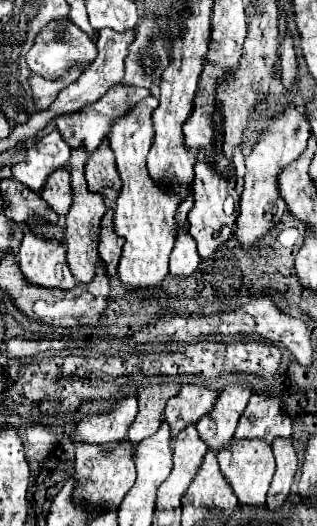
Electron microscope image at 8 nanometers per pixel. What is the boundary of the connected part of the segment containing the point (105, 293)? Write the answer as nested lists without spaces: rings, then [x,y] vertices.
[[[98,262],[98,274],[96,274],[94,282],[92,282],[92,284],[88,284],[88,286],[76,286],[70,294],[88,292],[88,294],[92,294],[92,296],[102,296],[104,300],[108,300],[108,296],[110,296],[108,282],[110,282],[110,278],[106,276],[106,268],[104,268],[104,264],[102,264],[102,262]]]

